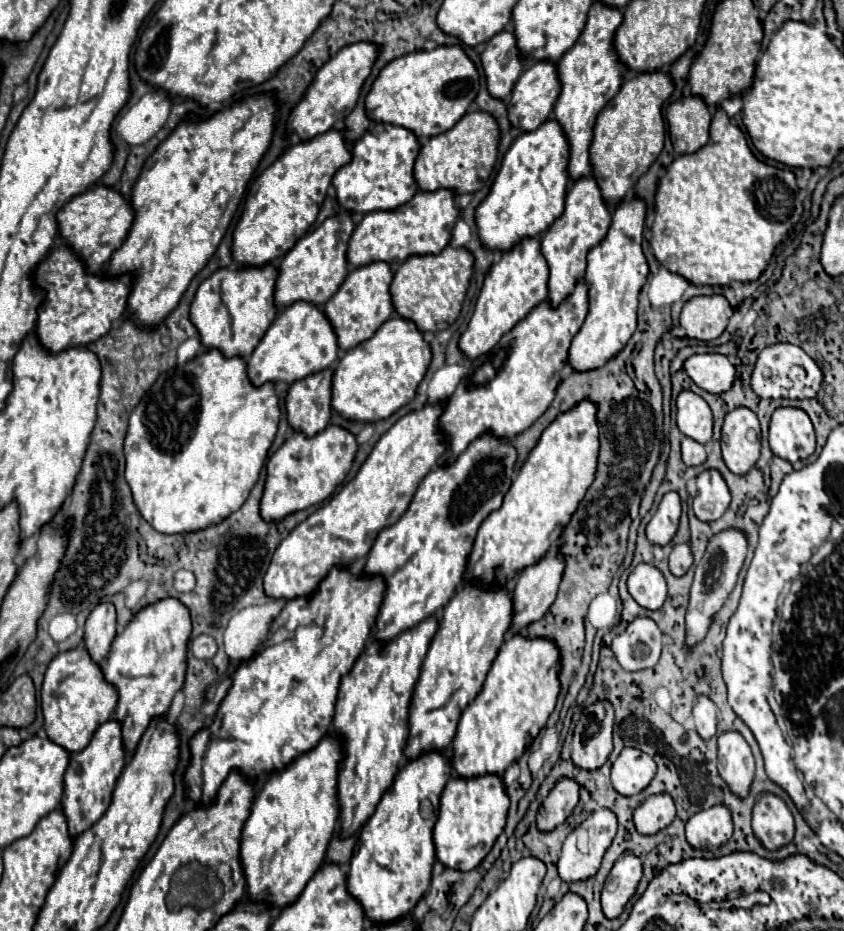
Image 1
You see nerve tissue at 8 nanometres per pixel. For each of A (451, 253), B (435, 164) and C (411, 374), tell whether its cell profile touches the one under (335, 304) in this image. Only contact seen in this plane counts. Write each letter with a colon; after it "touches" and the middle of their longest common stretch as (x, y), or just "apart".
A: touches (389, 293)
B: apart
C: touches (372, 335)

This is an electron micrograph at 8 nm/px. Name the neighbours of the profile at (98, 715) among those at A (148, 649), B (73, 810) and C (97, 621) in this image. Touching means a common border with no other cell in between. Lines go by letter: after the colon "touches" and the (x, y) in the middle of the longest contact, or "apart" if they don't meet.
A: touches (113, 687)
B: touches (92, 737)
C: touches (90, 657)

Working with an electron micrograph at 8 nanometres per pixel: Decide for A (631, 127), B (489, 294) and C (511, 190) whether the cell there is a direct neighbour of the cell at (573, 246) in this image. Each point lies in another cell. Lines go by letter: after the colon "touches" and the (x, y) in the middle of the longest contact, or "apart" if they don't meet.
A: touches (600, 192)
B: touches (547, 267)
C: touches (561, 212)

